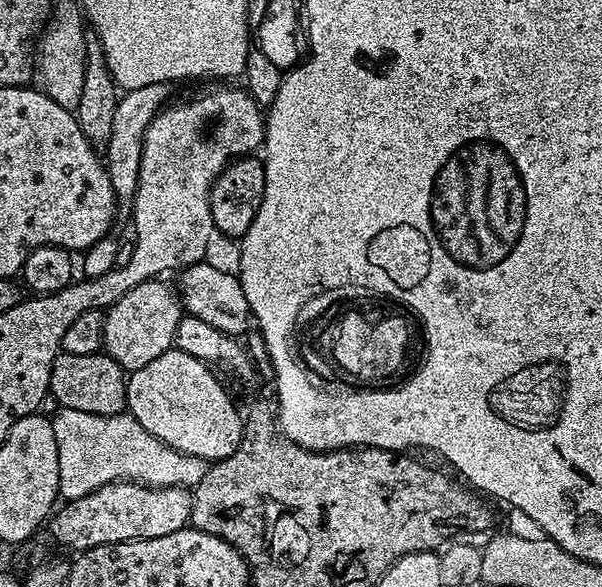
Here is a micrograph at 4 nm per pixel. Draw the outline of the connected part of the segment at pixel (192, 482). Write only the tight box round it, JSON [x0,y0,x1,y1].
[51,408,209,500]

